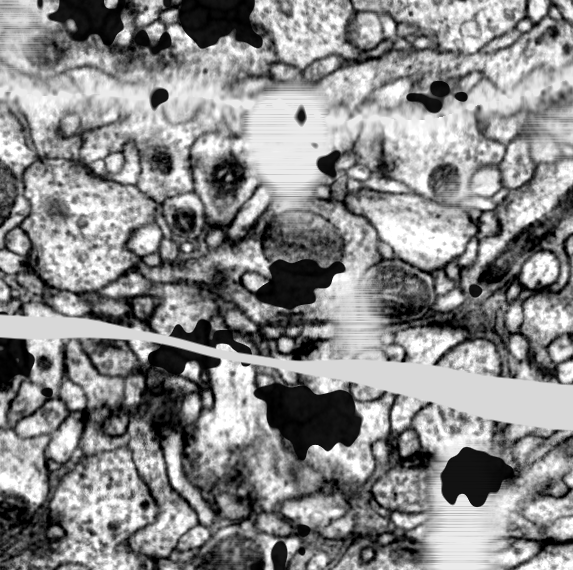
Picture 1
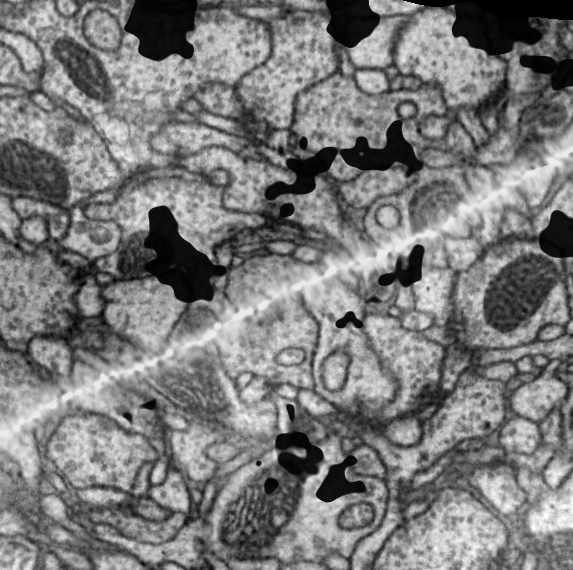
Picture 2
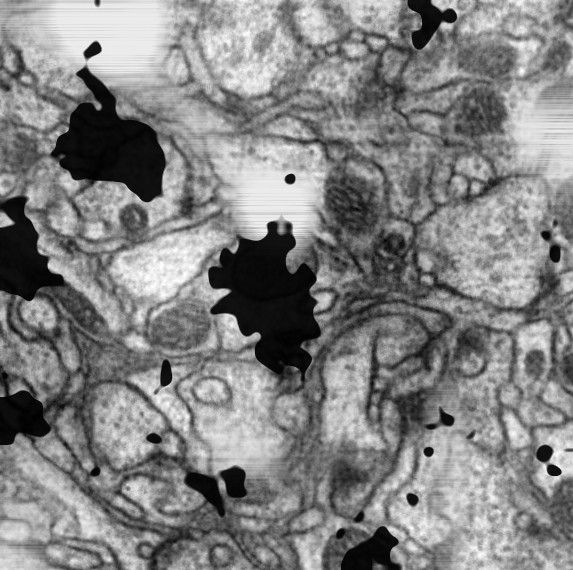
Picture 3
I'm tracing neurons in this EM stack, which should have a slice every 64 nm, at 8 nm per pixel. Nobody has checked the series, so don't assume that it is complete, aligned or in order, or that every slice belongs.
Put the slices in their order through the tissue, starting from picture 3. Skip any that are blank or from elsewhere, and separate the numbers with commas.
3, 1, 2

